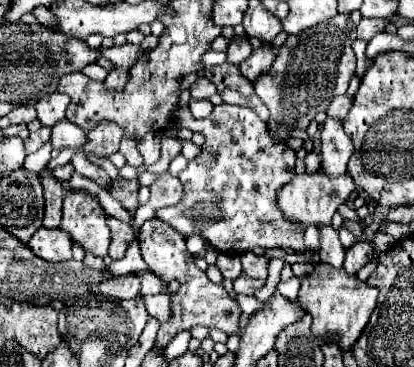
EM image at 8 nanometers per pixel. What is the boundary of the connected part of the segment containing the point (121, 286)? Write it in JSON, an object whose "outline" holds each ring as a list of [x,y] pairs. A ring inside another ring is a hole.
{"outline":[[[124,274],[108,282],[102,282],[98,288],[102,294],[114,296],[114,298],[132,298],[140,292],[140,280],[136,274]]]}

